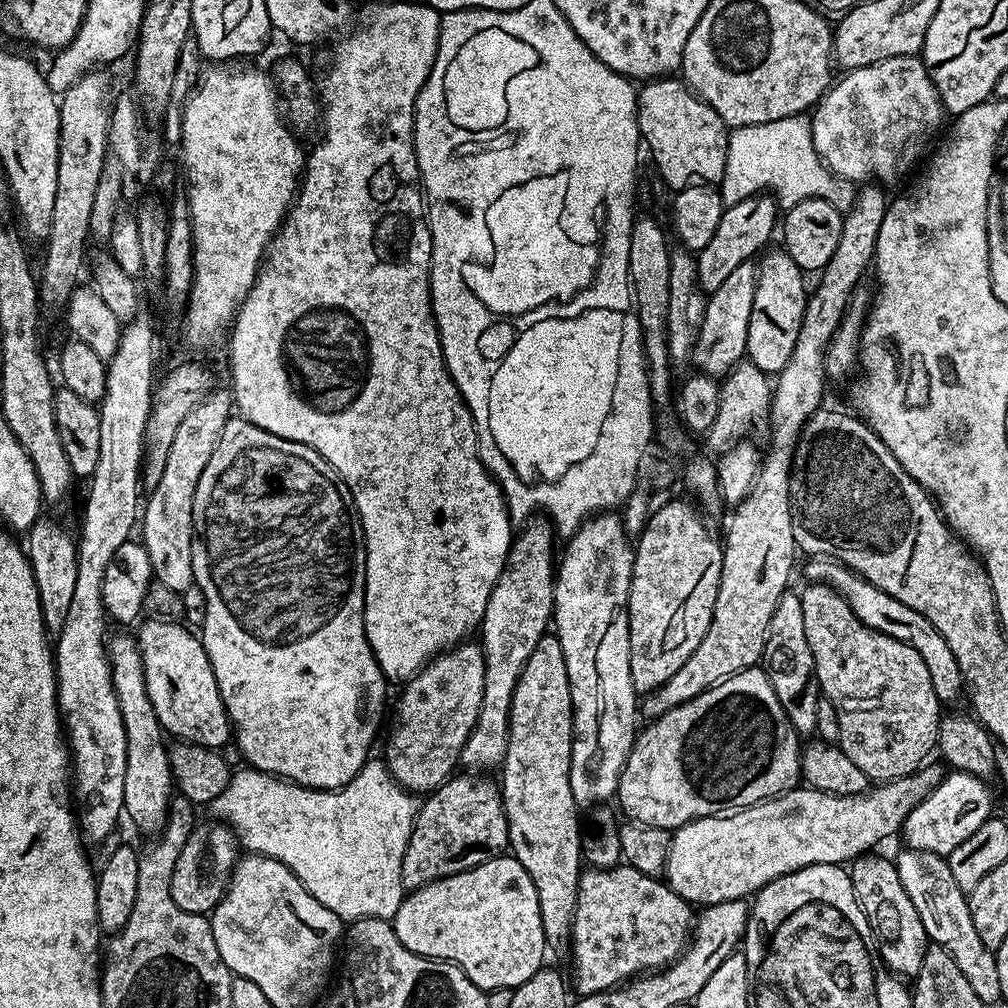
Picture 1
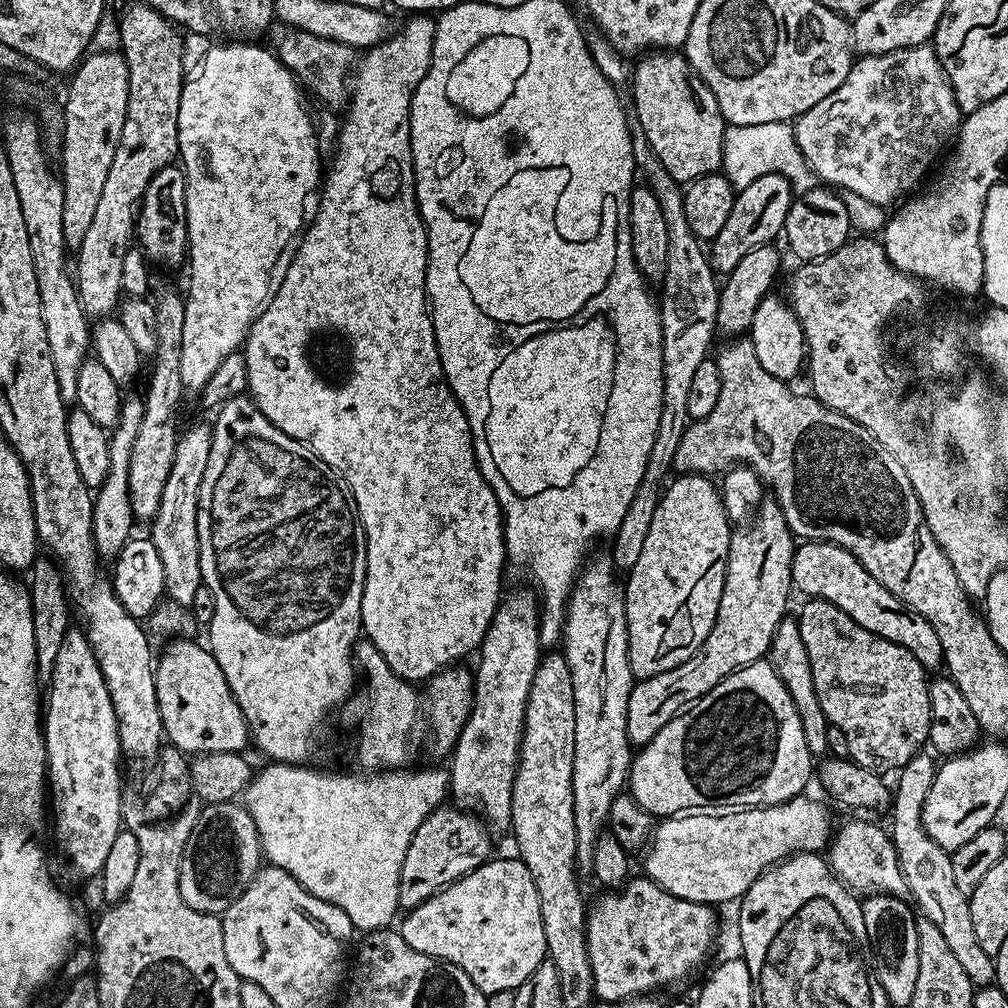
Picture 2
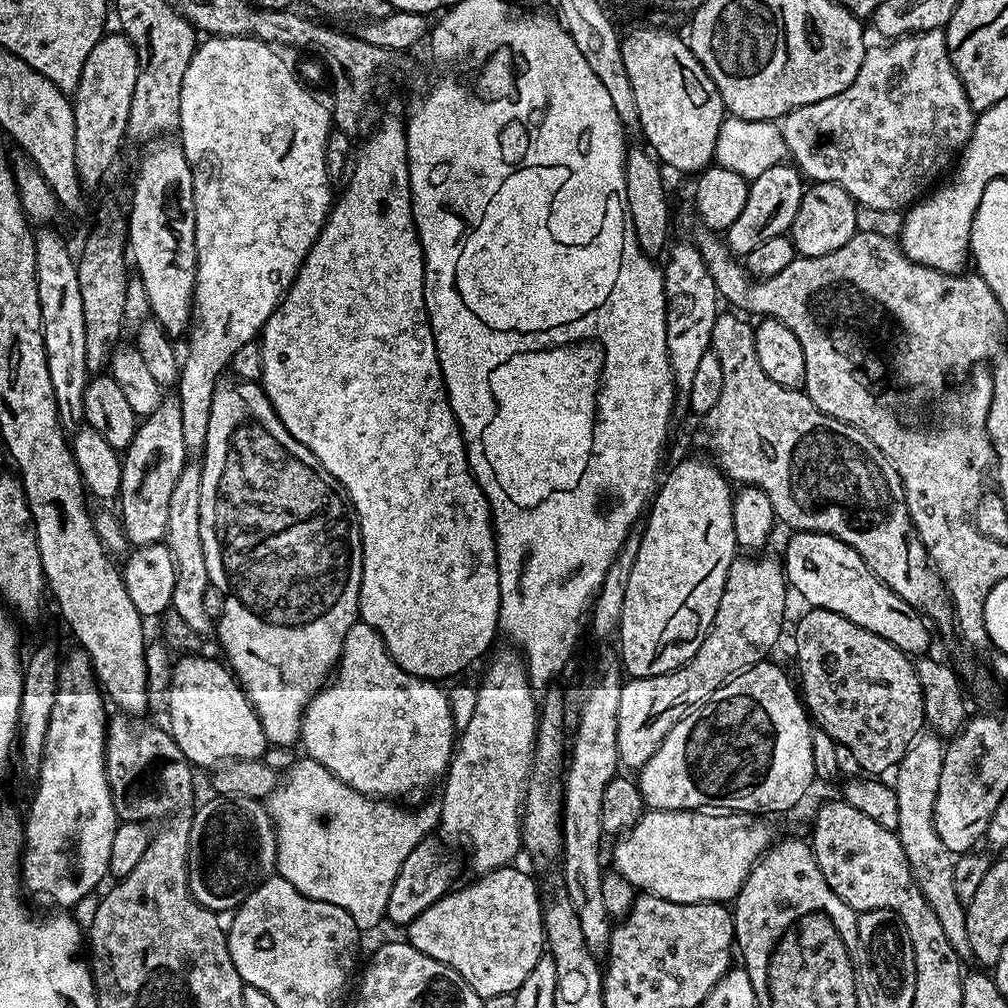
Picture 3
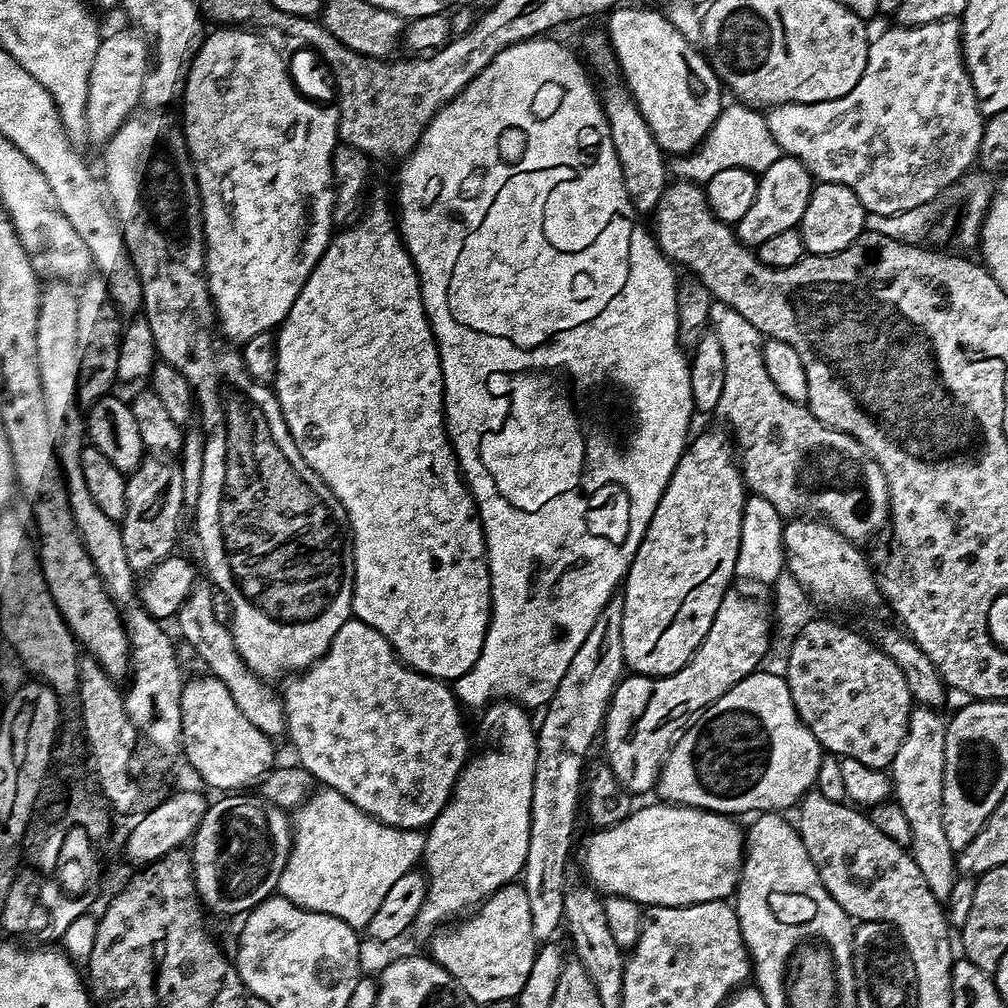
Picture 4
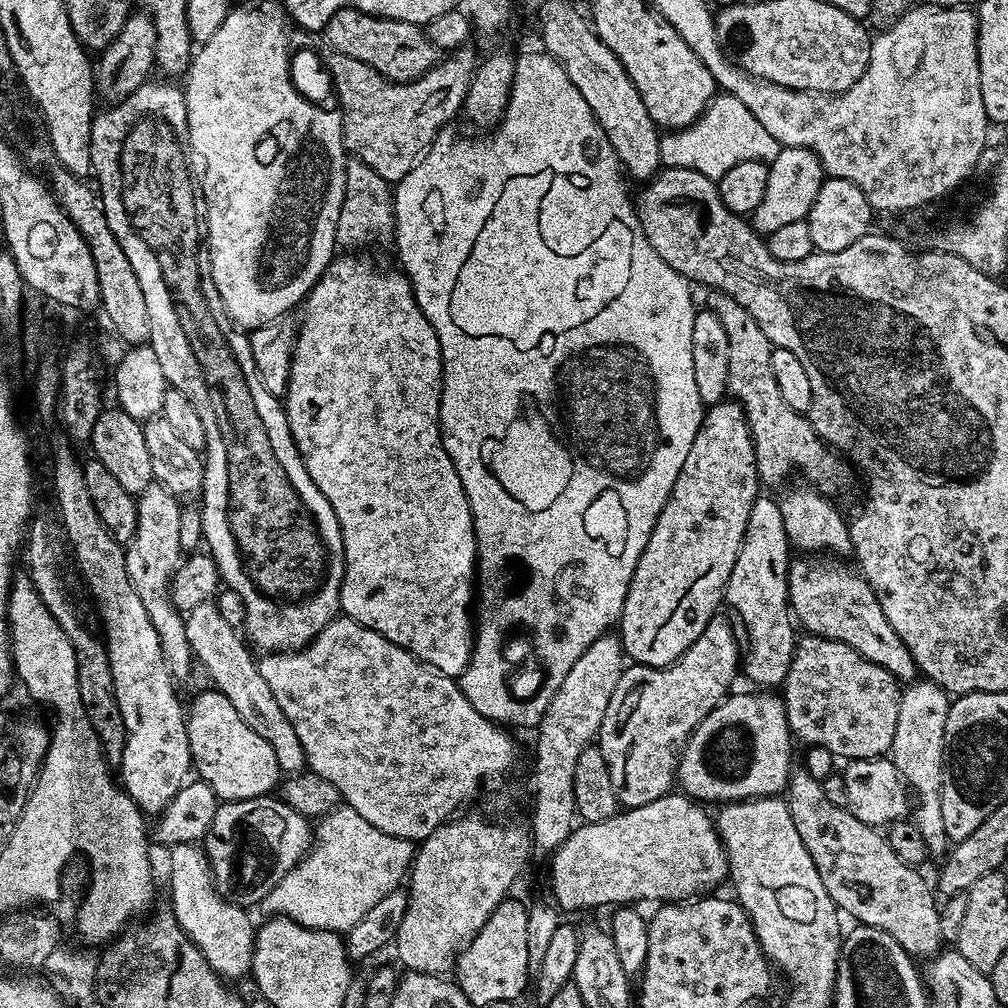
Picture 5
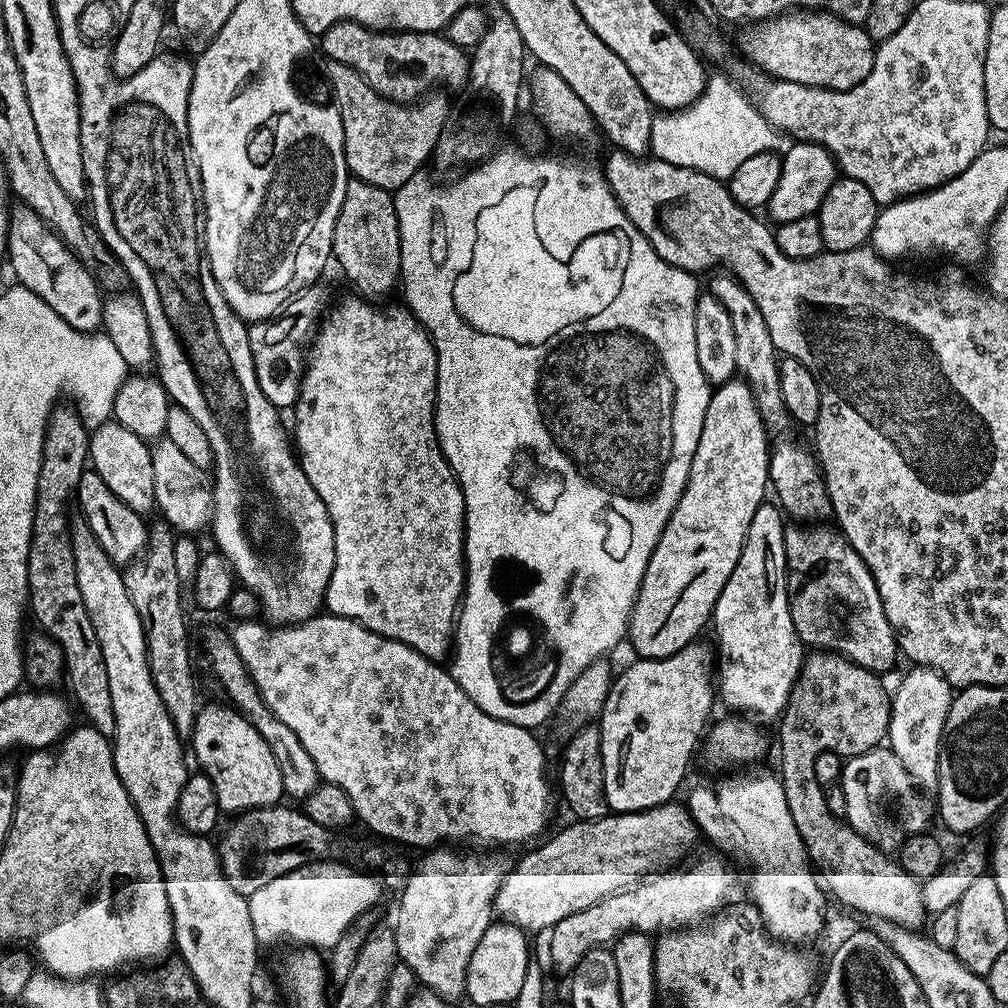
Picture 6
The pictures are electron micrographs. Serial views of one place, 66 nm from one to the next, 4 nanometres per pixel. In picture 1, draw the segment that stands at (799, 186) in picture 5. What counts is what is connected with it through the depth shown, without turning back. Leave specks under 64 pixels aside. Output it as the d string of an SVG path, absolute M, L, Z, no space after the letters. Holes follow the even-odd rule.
M757 194L742 198L742 202L727 205L722 214L722 222L718 222L718 230L714 230L714 238L706 242L704 249L696 256L696 269L700 279L700 287L711 294L726 282L727 276L744 260L752 260L755 252L765 247L764 243L778 228L778 205L775 196Z

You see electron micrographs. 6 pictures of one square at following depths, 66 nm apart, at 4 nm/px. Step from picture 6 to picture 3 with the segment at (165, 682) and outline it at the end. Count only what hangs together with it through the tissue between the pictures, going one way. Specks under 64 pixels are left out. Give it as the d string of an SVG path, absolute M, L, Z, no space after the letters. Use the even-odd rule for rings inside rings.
M165 395L158 407L148 416L139 421L134 438L130 446L122 452L122 482L118 497L118 515L124 526L124 534L132 546L142 544L158 544L164 540L166 534L166 518L170 514L170 494L178 483L178 474L182 474L184 465L189 463L190 457L184 439L182 438L182 410L180 401L175 395Z

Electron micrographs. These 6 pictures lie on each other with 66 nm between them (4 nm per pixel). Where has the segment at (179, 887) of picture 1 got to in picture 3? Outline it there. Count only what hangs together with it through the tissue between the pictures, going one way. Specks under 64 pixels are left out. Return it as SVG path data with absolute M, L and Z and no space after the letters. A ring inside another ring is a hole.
M216 796L211 798L204 805L197 807L192 814L192 825L190 826L190 834L188 835L188 885L192 891L192 896L202 906L209 908L211 912L217 914L231 913L239 908L240 903L244 901L248 895L256 888L257 884L261 884L263 880L267 880L269 876L276 872L276 827L273 826L271 818L268 816L267 807L258 800L231 800L225 796Z

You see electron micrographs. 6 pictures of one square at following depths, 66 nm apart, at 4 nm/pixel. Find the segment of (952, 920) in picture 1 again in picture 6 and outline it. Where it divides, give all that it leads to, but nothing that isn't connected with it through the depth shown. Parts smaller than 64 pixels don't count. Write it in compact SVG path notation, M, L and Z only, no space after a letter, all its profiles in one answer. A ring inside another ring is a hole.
M909 667L896 692L891 693L892 713L888 723L887 747L906 766L913 781L924 790L935 789L940 780L940 753L944 742L946 714L950 714L954 689L932 668Z

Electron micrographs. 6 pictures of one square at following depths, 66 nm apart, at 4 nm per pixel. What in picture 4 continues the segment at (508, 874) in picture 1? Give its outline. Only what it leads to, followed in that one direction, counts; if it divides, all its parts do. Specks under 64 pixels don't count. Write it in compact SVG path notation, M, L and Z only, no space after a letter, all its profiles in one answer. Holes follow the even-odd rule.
M523 883L503 884L493 896L489 896L471 914L465 915L463 919L451 926L441 927L431 940L431 959L442 965L456 979L458 986L466 990L466 994L477 1006L483 1006L486 1002L498 1002L498 998L515 1000L522 986L526 986L526 978L530 978L530 966L534 966L538 947L534 922L530 914L530 898L526 894Z

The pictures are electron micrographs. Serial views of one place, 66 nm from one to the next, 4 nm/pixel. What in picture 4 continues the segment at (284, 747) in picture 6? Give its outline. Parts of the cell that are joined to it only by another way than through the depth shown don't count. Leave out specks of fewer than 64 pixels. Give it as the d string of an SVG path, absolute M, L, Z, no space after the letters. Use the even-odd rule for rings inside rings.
M197 582L190 590L190 594L174 617L174 624L180 627L184 640L196 651L196 656L205 664L207 671L216 676L230 690L230 698L238 705L238 710L262 730L262 734L273 738L283 737L286 732L284 718L284 701L279 695L271 692L269 685L261 677L254 674L238 654L238 646L234 646L234 638L229 625L218 622L212 605L213 585L208 582Z

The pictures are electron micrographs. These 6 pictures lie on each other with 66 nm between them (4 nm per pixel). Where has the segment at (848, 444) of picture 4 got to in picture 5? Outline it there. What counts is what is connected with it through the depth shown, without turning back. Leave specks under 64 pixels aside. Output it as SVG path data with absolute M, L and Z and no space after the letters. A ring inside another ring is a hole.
M712 290L707 295L707 311L718 314L726 330L730 346L728 396L739 404L752 431L759 483L780 484L791 472L801 472L811 487L825 494L832 494L835 488L850 483L853 465L816 433L805 413L786 406L786 398L782 398L778 382L774 382L774 370L770 370L772 343L762 334L762 326L754 322L754 314L750 314L746 306L734 302L730 294Z

